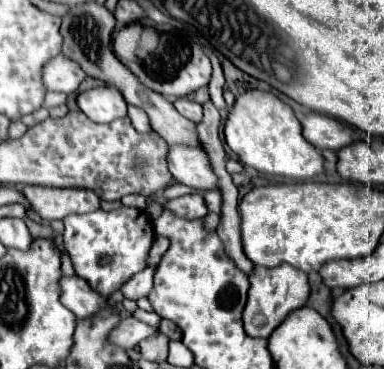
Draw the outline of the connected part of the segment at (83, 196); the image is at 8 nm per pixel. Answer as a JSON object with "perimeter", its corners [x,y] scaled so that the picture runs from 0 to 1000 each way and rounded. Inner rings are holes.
{"perimeter":[[[68,504],[63,531],[83,569],[115,596],[161,596],[177,580],[219,580],[260,564],[260,542],[224,509],[130,509],[130,504]]]}

